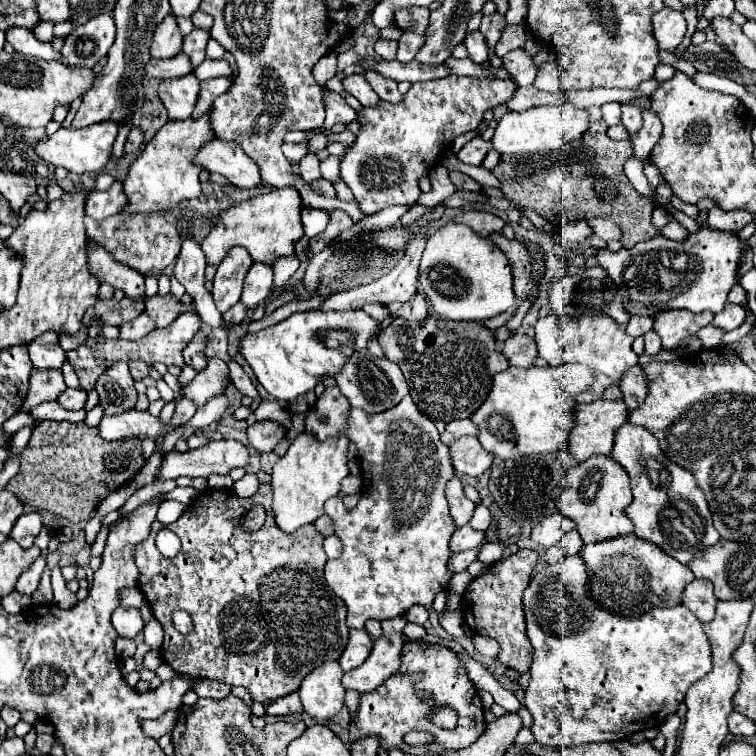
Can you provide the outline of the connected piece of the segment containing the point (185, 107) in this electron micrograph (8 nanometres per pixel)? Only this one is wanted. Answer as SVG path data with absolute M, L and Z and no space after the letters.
M191 74L173 78L173 80L161 80L159 82L159 98L165 104L171 120L185 120L191 116L197 92L199 92L199 80Z

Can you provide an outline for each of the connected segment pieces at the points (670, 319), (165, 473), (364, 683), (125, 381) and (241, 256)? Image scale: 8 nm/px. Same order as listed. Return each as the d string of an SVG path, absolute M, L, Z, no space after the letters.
M661 312L661 316L657 316L657 320L653 324L653 330L657 330L657 334L661 336L663 348L671 350L681 342L681 338L695 336L711 320L713 320L711 312L701 312L701 314L693 314L693 312Z
M209 440L197 450L165 454L155 480L177 480L179 476L207 478L211 474L229 474L231 468L245 464L247 448L243 444L237 440Z
M405 616L383 620L383 636L374 641L369 658L355 668L343 674L341 684L347 690L357 690L359 694L373 692L383 684L401 664L401 650L404 644L403 628L407 624Z
M115 362L111 368L107 368L99 376L95 390L99 394L101 406L105 408L105 414L121 414L131 410L137 400L137 390L133 386L127 362Z
M235 246L227 252L223 262L217 266L215 278L213 278L213 300L219 308L219 312L227 312L235 302L241 298L243 280L247 276L247 270L251 268L253 260L249 252L241 246Z

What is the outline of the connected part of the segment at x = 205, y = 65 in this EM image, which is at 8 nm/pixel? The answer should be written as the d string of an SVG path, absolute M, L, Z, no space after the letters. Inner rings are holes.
M205 58L195 70L195 76L199 80L207 80L207 78L219 78L219 76L227 76L227 78L233 78L233 70L231 66L221 58L221 60L211 60L211 58Z

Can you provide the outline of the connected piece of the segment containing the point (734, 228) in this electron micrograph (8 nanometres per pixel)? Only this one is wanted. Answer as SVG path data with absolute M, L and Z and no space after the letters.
M711 208L709 210L709 218L707 218L711 228L723 230L723 232L739 232L743 226L747 226L753 220L755 220L755 214L751 214L747 210L725 212L721 208Z

